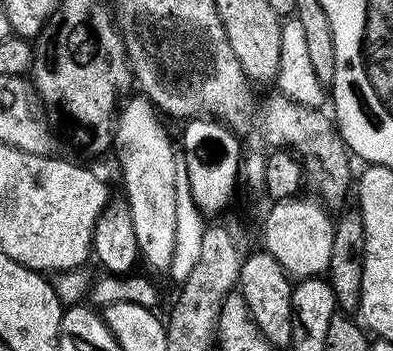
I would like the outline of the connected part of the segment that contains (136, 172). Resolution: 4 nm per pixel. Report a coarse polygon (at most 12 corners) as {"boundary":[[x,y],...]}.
{"boundary":[[145,95],[121,106],[114,140],[144,261],[177,247],[180,157]]}

